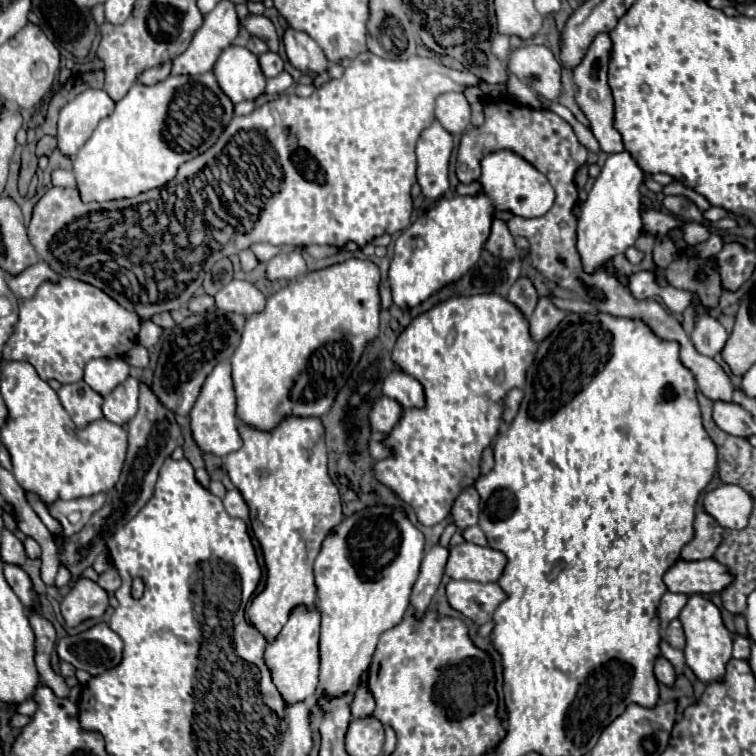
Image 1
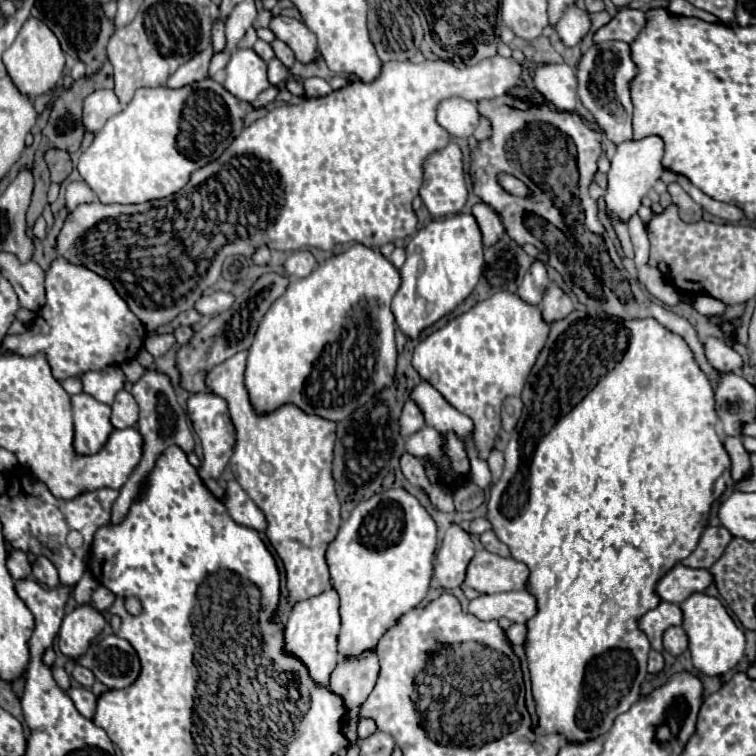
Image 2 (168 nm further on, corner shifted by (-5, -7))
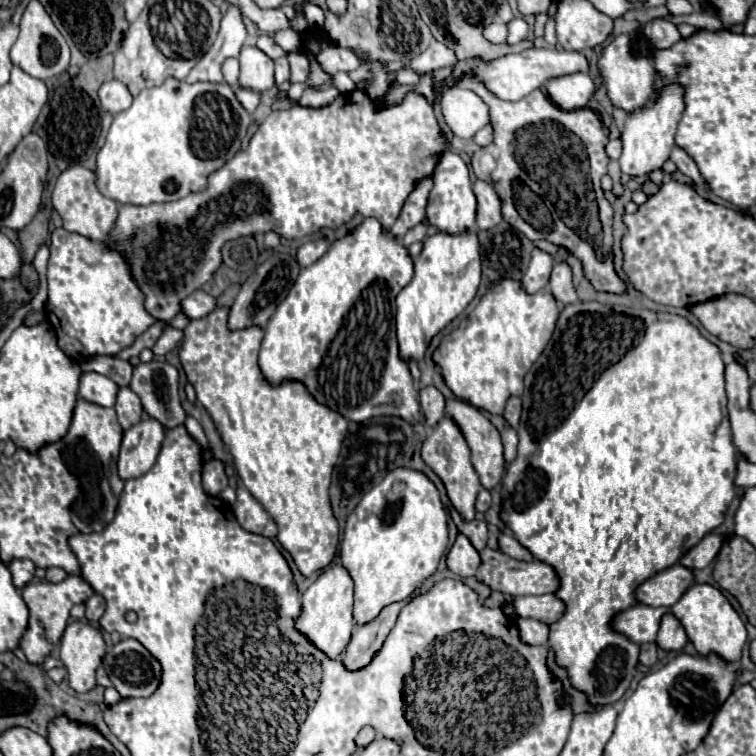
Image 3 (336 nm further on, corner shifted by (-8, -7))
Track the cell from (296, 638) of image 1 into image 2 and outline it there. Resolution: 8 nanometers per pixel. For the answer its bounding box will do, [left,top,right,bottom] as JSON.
[285,587,341,685]

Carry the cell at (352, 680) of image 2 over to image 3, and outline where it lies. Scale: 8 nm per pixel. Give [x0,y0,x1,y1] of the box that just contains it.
[340,603,404,671]

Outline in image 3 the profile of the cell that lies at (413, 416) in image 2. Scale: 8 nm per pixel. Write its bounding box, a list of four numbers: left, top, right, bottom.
[420,387,444,425]

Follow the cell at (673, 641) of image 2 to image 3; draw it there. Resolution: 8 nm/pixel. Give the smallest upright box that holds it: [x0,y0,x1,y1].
[656,613,688,651]

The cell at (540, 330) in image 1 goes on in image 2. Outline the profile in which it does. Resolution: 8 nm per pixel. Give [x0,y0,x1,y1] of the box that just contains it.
[541,283,573,323]

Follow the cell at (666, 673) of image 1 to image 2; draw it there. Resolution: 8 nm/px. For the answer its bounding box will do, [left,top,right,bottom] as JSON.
[647,651,663,673]

